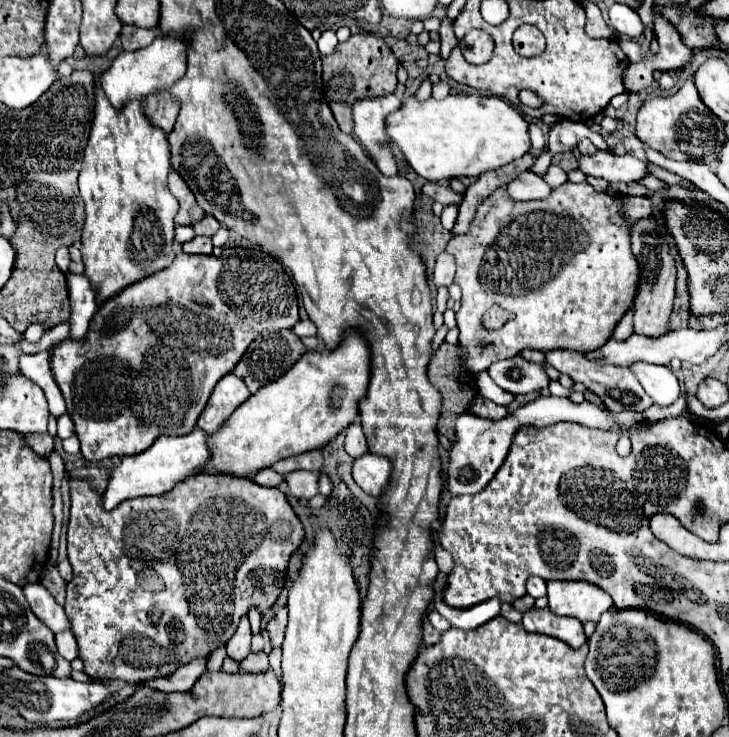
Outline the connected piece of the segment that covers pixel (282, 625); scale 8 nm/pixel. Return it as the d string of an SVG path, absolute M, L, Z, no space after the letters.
M274 615L268 623L268 635L270 635L270 643L272 647L280 647L284 641L284 633L286 633L286 615Z

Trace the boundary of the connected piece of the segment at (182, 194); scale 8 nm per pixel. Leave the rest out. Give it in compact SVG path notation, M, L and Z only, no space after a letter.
M172 169L170 171L170 177L168 177L168 187L170 187L170 193L178 199L180 203L180 209L178 209L178 215L176 215L176 225L194 225L196 221L200 221L204 217L204 209L198 207L192 191L186 187L186 183L182 181L182 177Z

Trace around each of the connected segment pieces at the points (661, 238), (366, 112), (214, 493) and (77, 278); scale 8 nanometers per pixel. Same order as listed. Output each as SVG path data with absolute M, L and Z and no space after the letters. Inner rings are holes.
M644 217L632 227L632 253L640 265L640 287L634 301L634 331L648 337L660 337L668 333L668 319L672 313L674 301L674 283L676 283L676 261L670 253L666 233L660 229L654 217Z
M396 95L362 99L354 103L354 135L368 151L382 175L398 175L398 165L392 149L388 147L390 139L386 137L386 117L400 107Z
M196 475L188 477L182 481L182 485L174 485L170 493L158 495L158 497L138 497L138 499L128 499L120 503L116 509L106 511L102 507L102 495L98 495L90 481L86 479L72 479L70 481L70 495L72 495L72 509L70 509L70 525L68 525L68 561L72 565L74 577L66 587L66 615L70 617L72 623L72 633L78 641L80 647L80 659L84 661L84 673L98 681L114 681L122 679L126 683L140 683L146 679L156 679L174 673L180 665L190 663L192 659L208 659L216 649L224 647L230 637L236 633L238 623L242 615L248 613L250 607L256 607L260 615L264 617L268 609L276 603L280 589L286 583L286 569L290 555L296 553L296 549L304 541L304 527L300 519L296 517L292 505L288 503L286 495L276 489L276 487L260 487L254 485L254 481L248 481L244 477L230 477L230 475ZM146 569L154 569L158 577L162 579L164 587L160 591L148 591L140 583L136 583L138 575ZM182 573L190 573L190 587L184 581Z
M68 275L68 295L70 295L70 333L68 339L80 341L88 333L88 323L94 317L98 305L94 289L84 275Z

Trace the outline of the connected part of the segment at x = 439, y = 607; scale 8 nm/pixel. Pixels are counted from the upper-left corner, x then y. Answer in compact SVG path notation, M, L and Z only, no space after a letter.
M444 589L434 595L434 609L442 617L446 617L452 623L452 627L474 629L474 627L480 627L486 621L490 621L494 615L500 615L500 601L498 599L488 599L484 603L472 605L468 609L456 609L456 607L448 607L444 603L442 595L444 595Z

